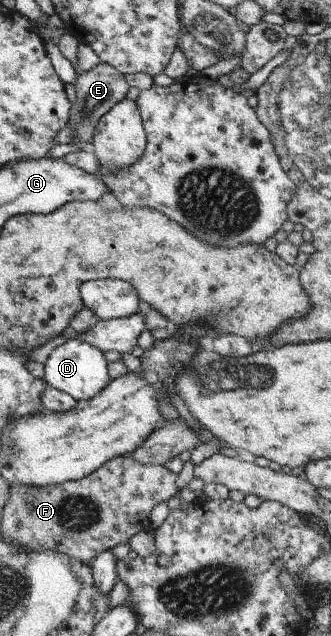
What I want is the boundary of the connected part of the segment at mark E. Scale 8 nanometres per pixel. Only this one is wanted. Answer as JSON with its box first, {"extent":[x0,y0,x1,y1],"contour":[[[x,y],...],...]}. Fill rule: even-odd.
{"extent":[66,62,129,145],"contour":[[[99,62],[91,70],[76,75],[74,89],[75,102],[69,108],[69,120],[66,124],[73,130],[73,138],[70,142],[73,142],[73,144],[86,142],[89,145],[93,132],[95,132],[95,126],[97,126],[101,116],[107,114],[117,102],[125,99],[129,86],[125,82],[124,75],[117,72],[113,66],[109,66],[107,62]]]}

